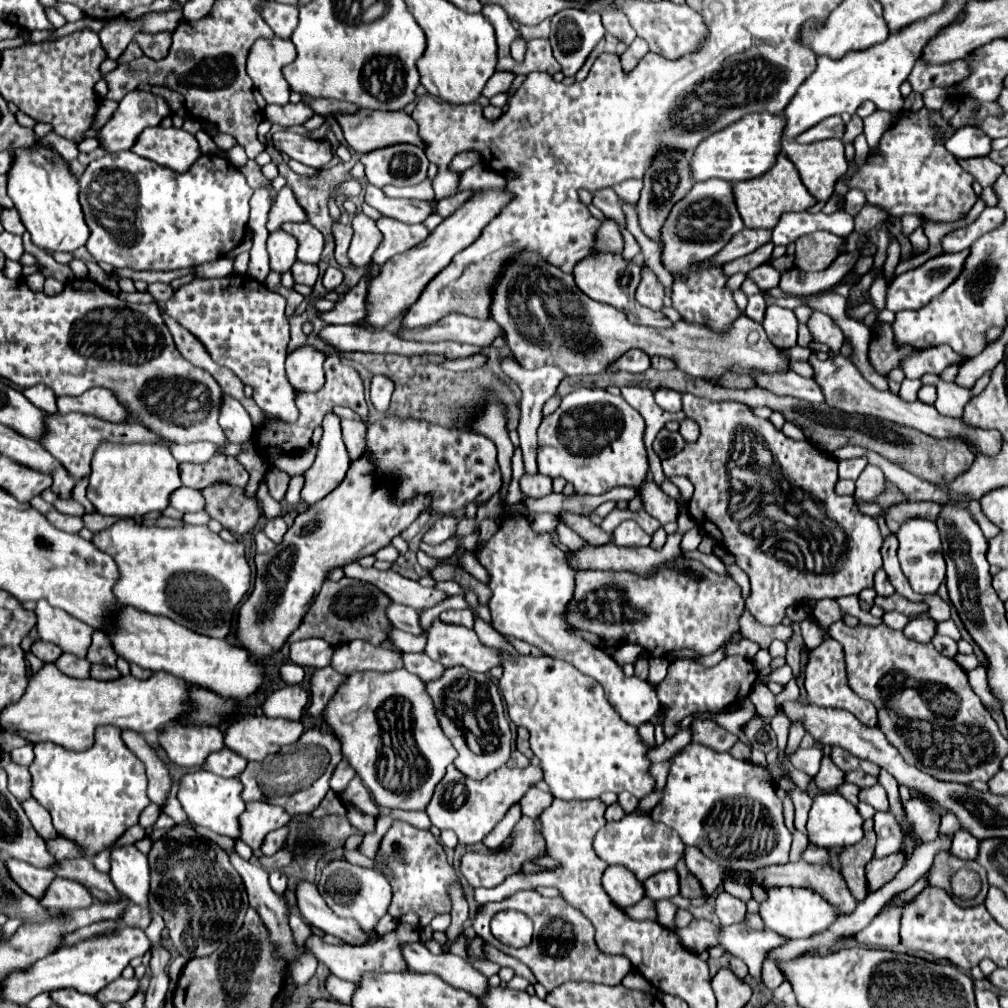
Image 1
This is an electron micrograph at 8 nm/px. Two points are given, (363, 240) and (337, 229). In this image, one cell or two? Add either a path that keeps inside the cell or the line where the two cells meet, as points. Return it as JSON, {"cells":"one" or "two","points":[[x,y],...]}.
{"cells":"two","points":[[351,225],[353,228],[353,238],[347,255],[350,259],[350,262],[353,264],[353,267]]}

